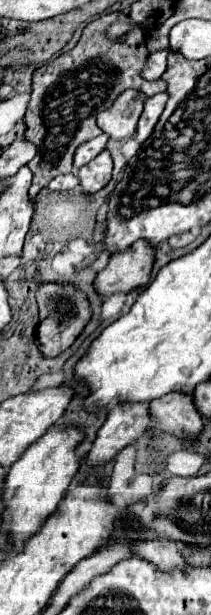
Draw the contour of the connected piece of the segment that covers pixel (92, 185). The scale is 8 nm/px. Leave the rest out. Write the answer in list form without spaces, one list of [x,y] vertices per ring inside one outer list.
[[[104,150],[92,162],[82,166],[78,170],[78,178],[80,178],[80,186],[86,194],[94,194],[94,192],[102,190],[112,178],[112,156],[110,156],[110,152]]]

